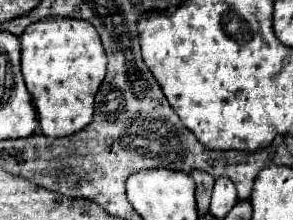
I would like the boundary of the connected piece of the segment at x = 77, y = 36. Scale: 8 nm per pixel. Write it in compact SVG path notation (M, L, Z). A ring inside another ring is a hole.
M48 17L38 23L32 23L20 35L20 43L22 43L22 75L36 105L42 133L56 139L56 137L74 135L84 127L88 127L94 115L94 97L106 77L106 63L108 63L96 29L82 19Z

